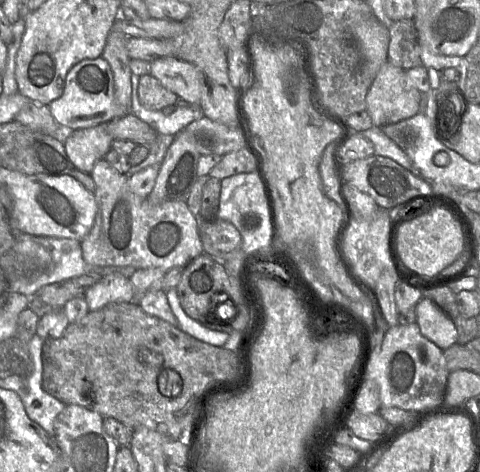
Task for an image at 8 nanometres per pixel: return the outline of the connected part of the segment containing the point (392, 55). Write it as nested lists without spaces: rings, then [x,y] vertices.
[[[413,19],[394,22],[389,28],[388,62],[405,71],[422,65]]]

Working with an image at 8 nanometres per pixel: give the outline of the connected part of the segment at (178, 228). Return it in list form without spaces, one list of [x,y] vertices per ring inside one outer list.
[[[105,158],[96,162],[90,175],[96,185],[94,195],[98,211],[92,229],[81,240],[82,254],[86,263],[100,267],[160,268],[167,272],[173,267],[185,267],[189,262],[204,254],[197,220],[185,201],[152,204],[147,198],[136,195],[129,187],[129,176],[116,170]]]

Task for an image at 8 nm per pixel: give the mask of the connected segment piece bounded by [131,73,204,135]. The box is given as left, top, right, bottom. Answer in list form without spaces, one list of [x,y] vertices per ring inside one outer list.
[[[132,73],[131,113],[152,126],[158,134],[176,135],[195,120],[204,117],[200,106],[192,106],[179,101],[174,111],[165,115],[162,111],[149,110],[143,106],[138,96],[140,76]]]

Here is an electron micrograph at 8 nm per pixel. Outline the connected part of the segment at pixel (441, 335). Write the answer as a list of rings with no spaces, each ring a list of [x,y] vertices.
[[[422,297],[416,307],[416,322],[420,333],[442,350],[457,343],[454,321],[432,300]]]

